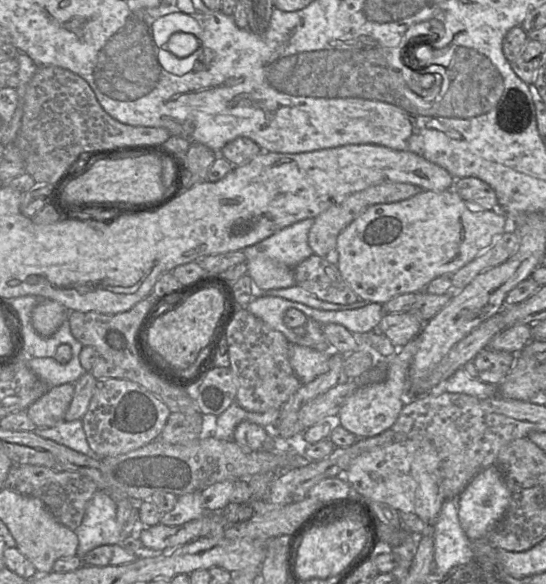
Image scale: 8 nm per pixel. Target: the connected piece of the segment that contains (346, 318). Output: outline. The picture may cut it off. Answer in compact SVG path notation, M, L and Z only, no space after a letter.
M294 302L292 306L303 309L308 318L316 320L321 325L340 324L354 335L364 335L377 330L385 314L383 305L379 303L370 303L362 308L343 311L319 310L299 302Z

